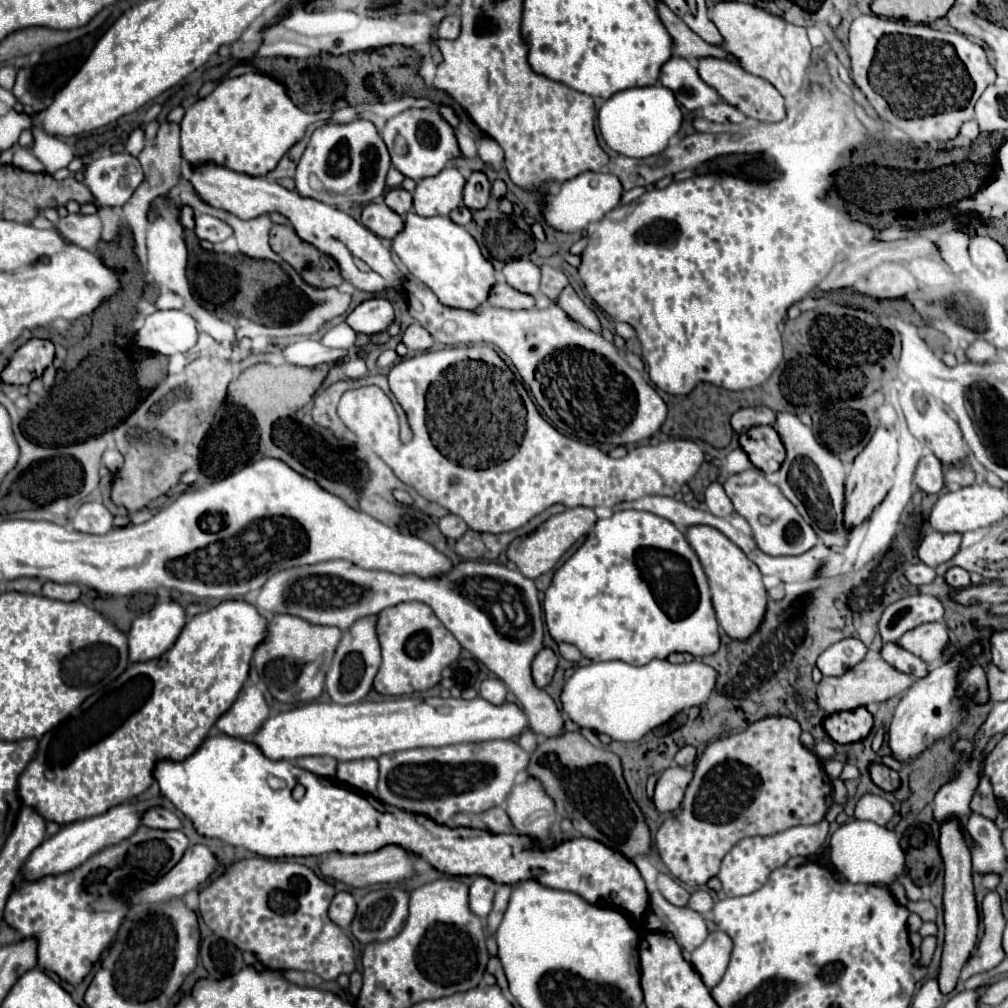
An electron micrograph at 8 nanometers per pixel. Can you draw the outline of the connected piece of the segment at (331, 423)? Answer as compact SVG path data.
M369 375L369 377L363 377L363 379L349 379L349 381L337 381L333 383L331 387L327 387L313 403L313 419L331 429L337 437L343 437L343 439L349 439L353 441L353 433L343 425L343 421L337 417L337 403L341 399L341 395L347 391L347 389L355 389L355 387L363 387L363 385L377 385L381 387L391 399L393 399L393 393L389 391L389 385L387 385L387 377L385 375Z

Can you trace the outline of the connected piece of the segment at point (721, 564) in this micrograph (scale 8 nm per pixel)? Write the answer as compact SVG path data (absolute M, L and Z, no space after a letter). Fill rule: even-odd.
M695 525L687 531L687 541L695 549L711 587L713 607L717 621L731 639L749 639L755 633L755 627L763 621L763 611L767 611L767 589L761 581L761 571L731 543L721 531L715 531L707 525Z

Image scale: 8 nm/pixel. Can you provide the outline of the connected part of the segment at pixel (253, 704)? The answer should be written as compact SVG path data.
M245 685L233 707L221 715L215 727L229 737L251 737L267 721L269 707L255 685Z

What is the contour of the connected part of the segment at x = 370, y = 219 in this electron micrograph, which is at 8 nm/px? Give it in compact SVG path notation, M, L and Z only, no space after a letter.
M369 203L363 207L361 225L373 231L377 237L393 239L403 229L403 217L391 211L385 203Z

